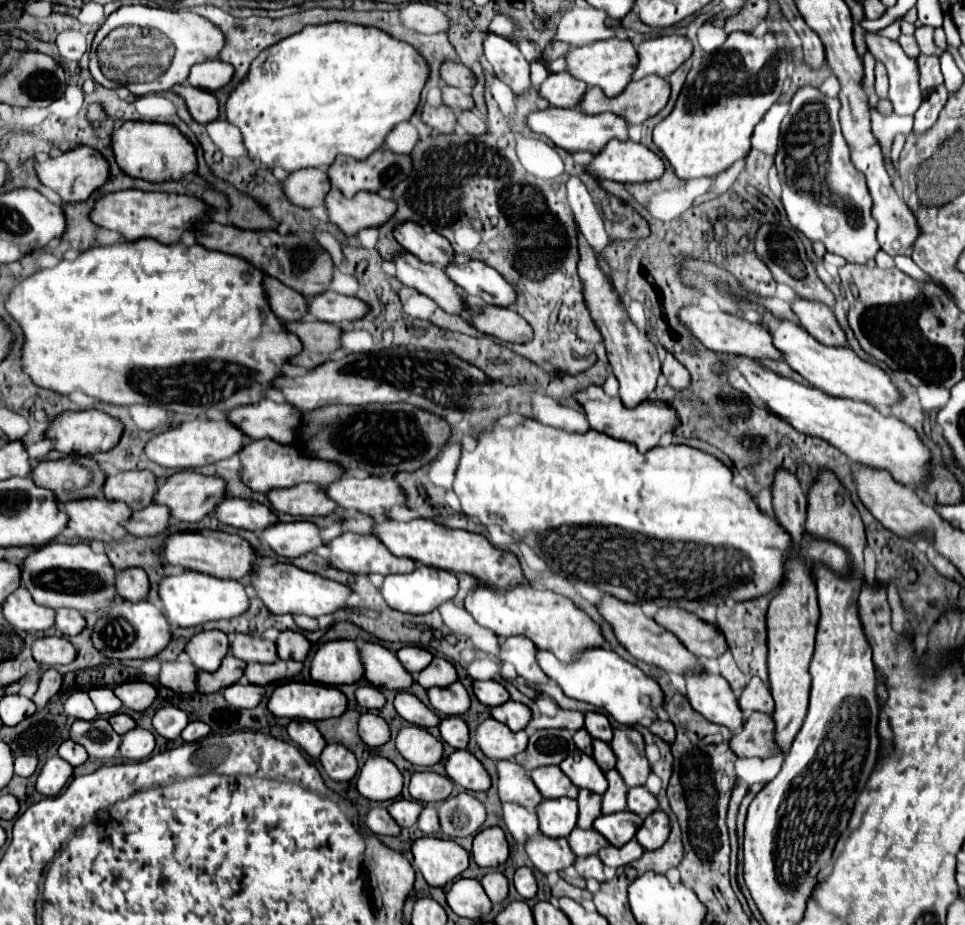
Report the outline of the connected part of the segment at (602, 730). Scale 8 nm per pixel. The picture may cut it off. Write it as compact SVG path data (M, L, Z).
M585 712L585 730L593 738L599 738L603 742L611 742L611 738L613 738L613 728L611 728L607 716L601 712Z

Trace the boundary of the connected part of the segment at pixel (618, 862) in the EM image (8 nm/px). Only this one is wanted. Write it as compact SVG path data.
M635 840L627 842L627 844L621 846L621 848L609 844L609 846L605 846L605 848L601 848L601 850L597 852L597 856L601 858L601 862L603 862L605 866L613 866L613 868L627 866L629 862L641 858L641 854L643 854L643 848L641 848L639 842L635 842Z

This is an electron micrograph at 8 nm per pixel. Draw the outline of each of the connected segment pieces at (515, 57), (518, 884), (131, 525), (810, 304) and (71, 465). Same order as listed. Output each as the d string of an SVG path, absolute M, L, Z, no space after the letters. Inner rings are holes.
M489 34L483 42L485 58L495 70L495 76L513 88L515 94L529 90L529 62L519 52L519 48L507 38Z
M525 866L523 868L517 868L517 872L515 872L515 888L517 888L517 892L525 900L529 900L529 898L535 896L537 882L535 882L535 876L533 876L531 868L525 868Z
M149 504L143 510L133 512L125 522L123 528L133 536L155 536L169 526L167 506Z
M795 298L791 302L791 310L797 316L799 324L821 344L845 346L845 334L839 328L829 306L805 298Z
M71 458L43 460L31 470L29 476L37 486L51 490L59 502L67 502L71 492L77 492L91 482L89 470Z

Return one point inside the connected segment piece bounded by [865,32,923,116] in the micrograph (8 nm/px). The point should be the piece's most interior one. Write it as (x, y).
(904, 93)

